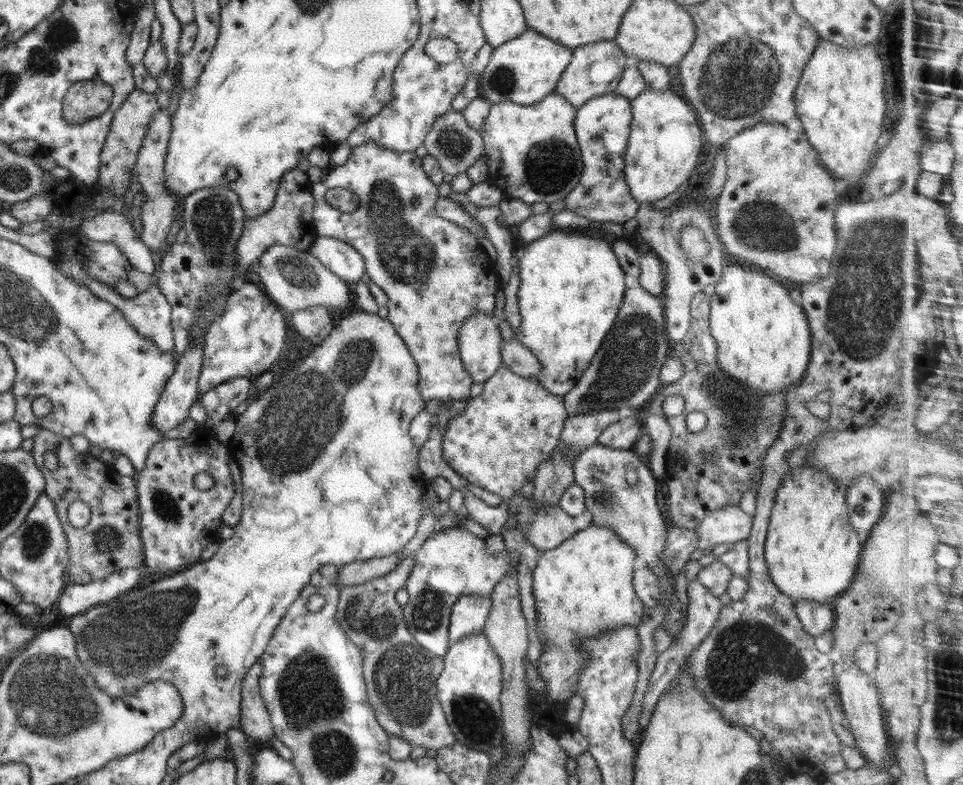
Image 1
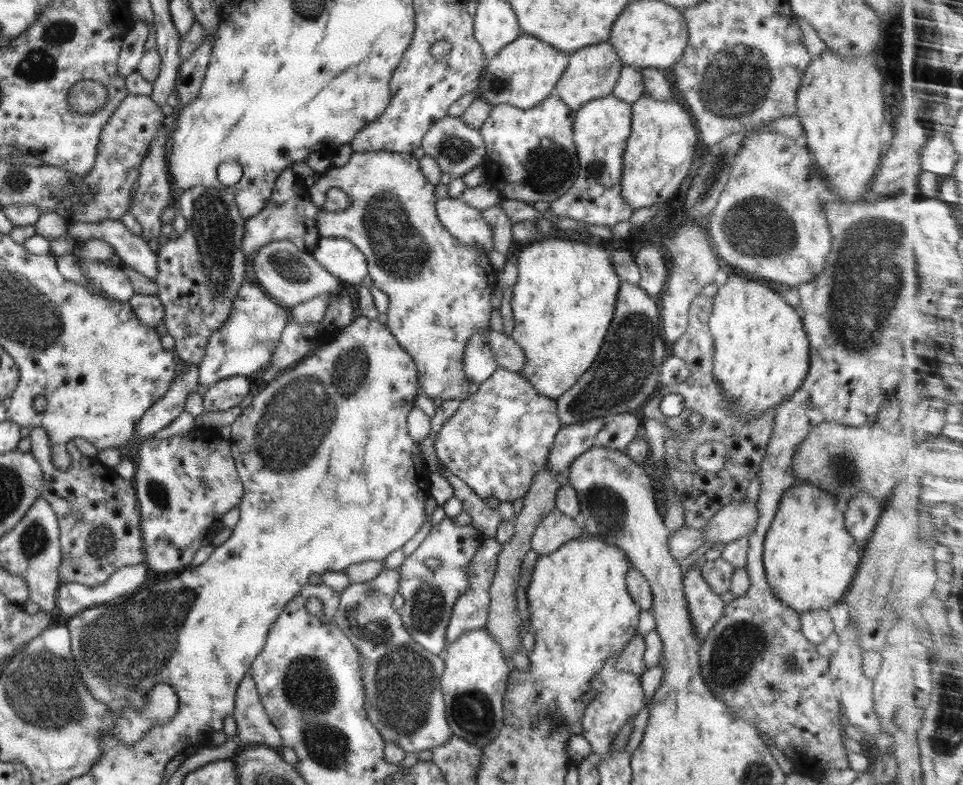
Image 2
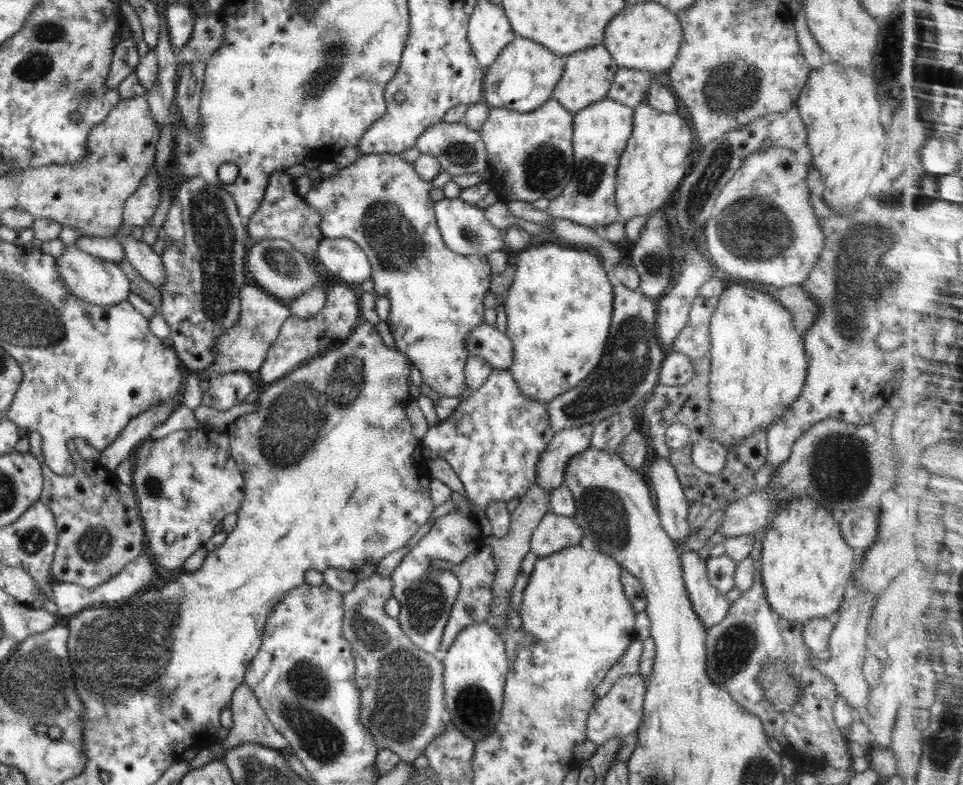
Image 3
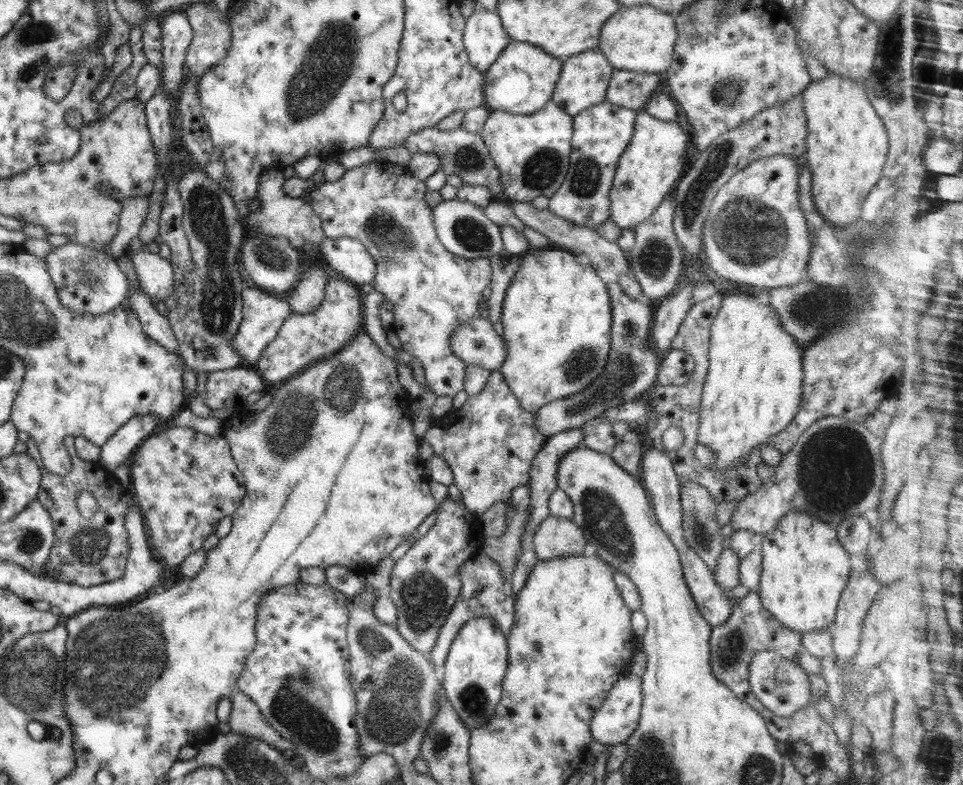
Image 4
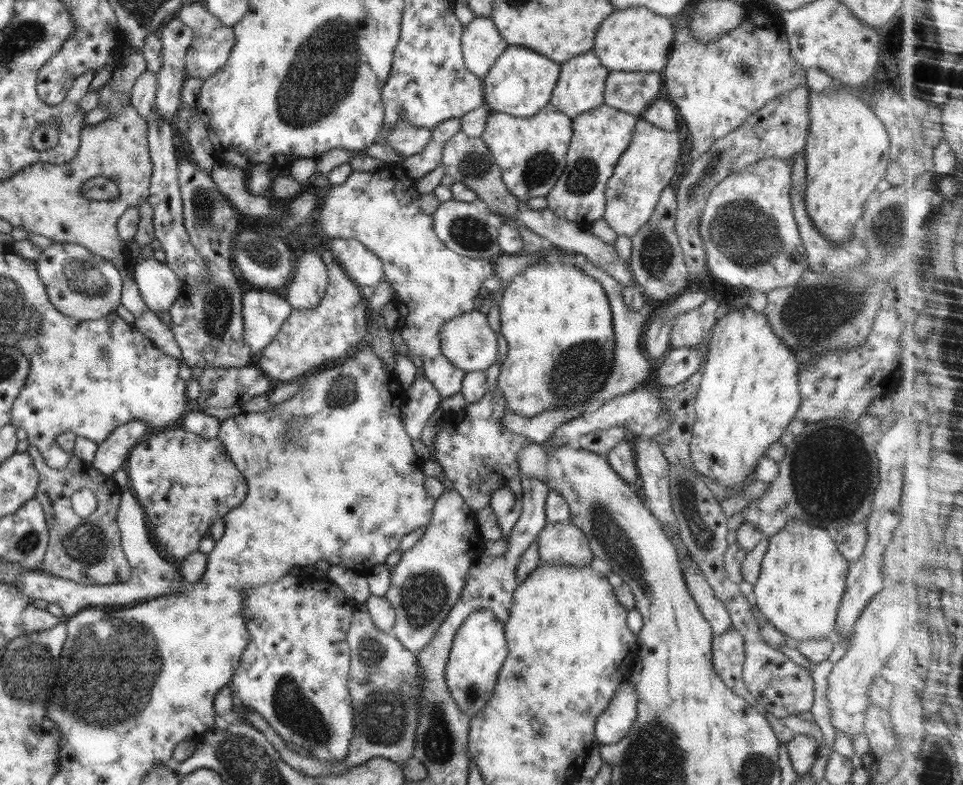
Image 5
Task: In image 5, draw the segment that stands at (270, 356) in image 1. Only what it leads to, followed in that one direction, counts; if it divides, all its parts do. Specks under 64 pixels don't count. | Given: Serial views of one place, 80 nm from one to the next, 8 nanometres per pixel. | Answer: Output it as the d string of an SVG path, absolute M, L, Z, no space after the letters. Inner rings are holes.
M255 288L242 296L244 338L254 356L258 356L279 334L282 324L292 314L284 296Z

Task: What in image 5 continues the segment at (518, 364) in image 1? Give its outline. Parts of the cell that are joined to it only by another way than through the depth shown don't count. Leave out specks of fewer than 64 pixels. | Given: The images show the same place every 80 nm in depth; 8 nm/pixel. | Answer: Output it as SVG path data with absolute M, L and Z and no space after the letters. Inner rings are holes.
M472 309L468 314L456 316L446 322L440 330L441 351L450 364L466 372L487 370L490 366L498 365L498 343L496 334L491 330L487 314L482 310Z

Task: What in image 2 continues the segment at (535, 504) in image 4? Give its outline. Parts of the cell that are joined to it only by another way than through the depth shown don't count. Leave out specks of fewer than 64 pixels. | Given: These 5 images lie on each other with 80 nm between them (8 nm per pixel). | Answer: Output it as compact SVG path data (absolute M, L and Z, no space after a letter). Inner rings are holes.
M598 416L562 426L556 433L545 466L553 472L567 474L571 462L593 446L606 420L606 417Z

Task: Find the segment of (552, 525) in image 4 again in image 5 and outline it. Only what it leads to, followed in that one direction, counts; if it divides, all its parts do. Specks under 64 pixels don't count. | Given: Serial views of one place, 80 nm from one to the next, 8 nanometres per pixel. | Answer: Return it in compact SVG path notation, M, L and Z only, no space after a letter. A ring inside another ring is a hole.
M546 523L546 527L540 531L537 543L539 544L539 562L548 566L584 566L591 564L595 558L590 550L588 537L582 533L574 524L552 524Z

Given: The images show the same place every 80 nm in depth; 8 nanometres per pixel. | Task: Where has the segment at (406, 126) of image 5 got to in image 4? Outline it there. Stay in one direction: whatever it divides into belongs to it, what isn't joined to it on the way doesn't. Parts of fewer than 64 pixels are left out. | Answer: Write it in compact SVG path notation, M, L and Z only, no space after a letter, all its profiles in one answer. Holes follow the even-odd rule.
M461 126L454 130L440 130L439 128L425 128L417 130L405 138L403 145L412 153L434 153L440 159L440 168L446 175L456 174L465 180L466 184L485 186L489 188L494 200L507 202L500 184L501 172L489 155L488 147L479 133L472 133Z

